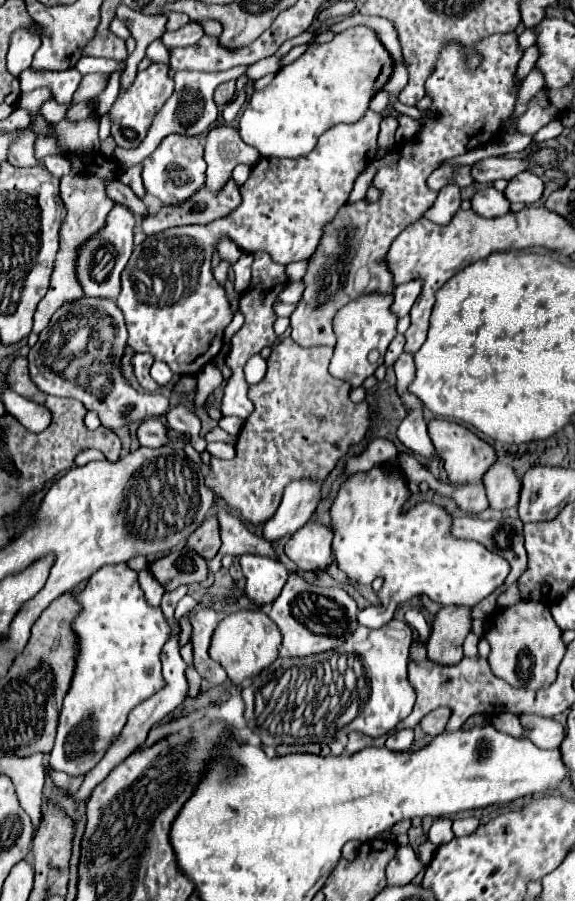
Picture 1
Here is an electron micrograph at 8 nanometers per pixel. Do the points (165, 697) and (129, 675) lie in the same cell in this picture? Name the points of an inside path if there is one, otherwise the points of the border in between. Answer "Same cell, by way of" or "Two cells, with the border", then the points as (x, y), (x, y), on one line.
Two cells, with the border (127, 720), (130, 712), (137, 708), (138, 704), (150, 699), (150, 696), (153, 696), (163, 687), (163, 677), (161, 677), (163, 650)

